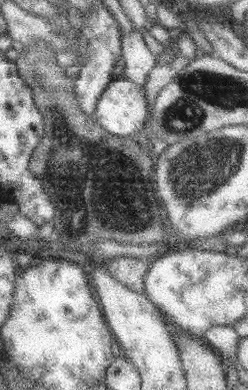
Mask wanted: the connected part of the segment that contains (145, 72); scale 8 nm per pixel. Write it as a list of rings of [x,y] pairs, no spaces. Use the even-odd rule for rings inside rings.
[[[142,31],[125,33],[124,40],[124,58],[127,65],[124,76],[132,79],[137,85],[147,88],[152,71],[159,65],[158,57],[144,41]]]

